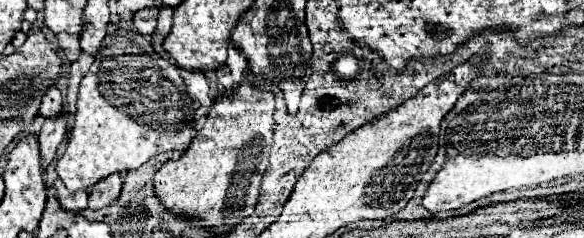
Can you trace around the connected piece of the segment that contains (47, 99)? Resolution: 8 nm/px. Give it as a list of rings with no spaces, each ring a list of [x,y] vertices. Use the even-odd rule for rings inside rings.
[[[51,86],[43,98],[41,98],[41,108],[39,108],[39,114],[45,116],[45,118],[51,118],[51,116],[57,116],[63,108],[63,98],[61,98],[61,92],[57,90],[57,86]]]

